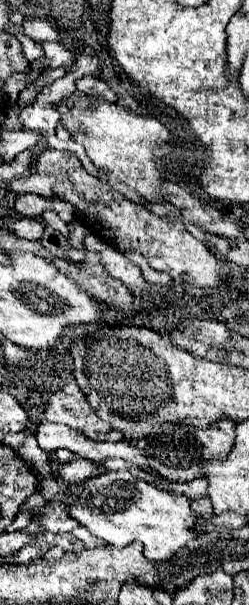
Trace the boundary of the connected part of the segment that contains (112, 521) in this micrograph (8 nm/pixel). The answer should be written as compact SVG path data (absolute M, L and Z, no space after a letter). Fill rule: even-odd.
M105 471L75 485L69 485L61 477L53 475L39 487L39 493L47 503L55 499L63 503L69 509L69 515L79 521L79 525L109 545L123 547L139 539L145 547L143 555L149 561L171 559L191 539L197 539L197 533L191 529L195 519L191 515L189 497L159 491L153 485L137 481L127 471Z

